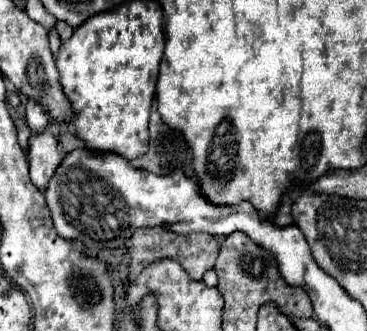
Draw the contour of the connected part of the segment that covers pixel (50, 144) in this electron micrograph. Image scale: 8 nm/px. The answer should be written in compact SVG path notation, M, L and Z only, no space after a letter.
M50 132L32 134L30 150L28 150L28 162L30 162L32 184L40 192L46 192L46 184L54 176L58 164L62 162L60 152L58 152L58 140Z

